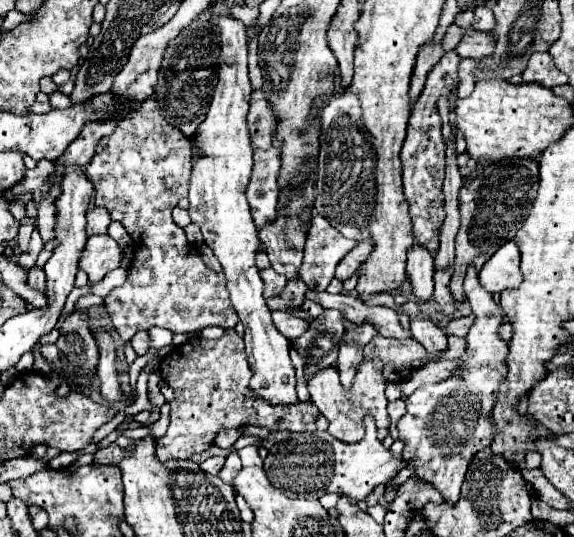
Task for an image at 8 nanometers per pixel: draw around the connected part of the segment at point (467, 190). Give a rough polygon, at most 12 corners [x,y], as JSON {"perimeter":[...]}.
{"perimeter":[[538,161],[488,163],[460,187],[450,281],[514,239],[538,191]]}

